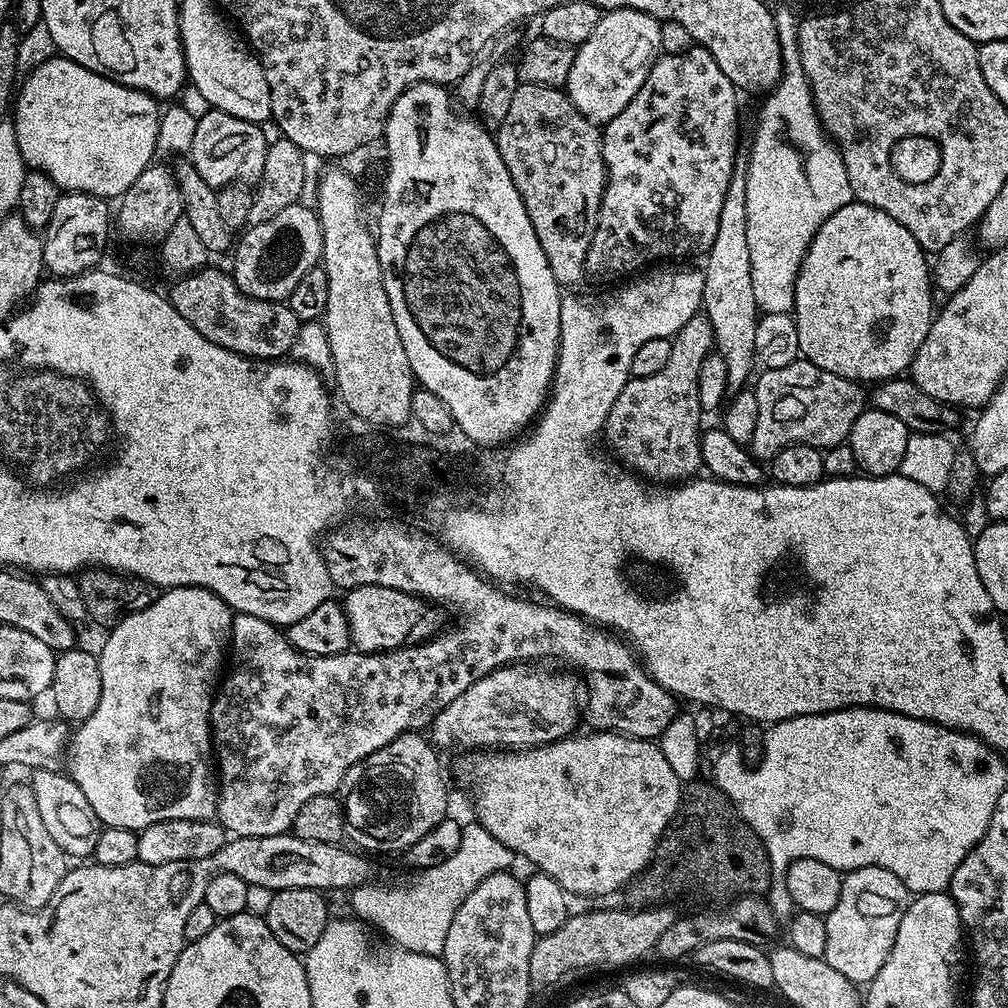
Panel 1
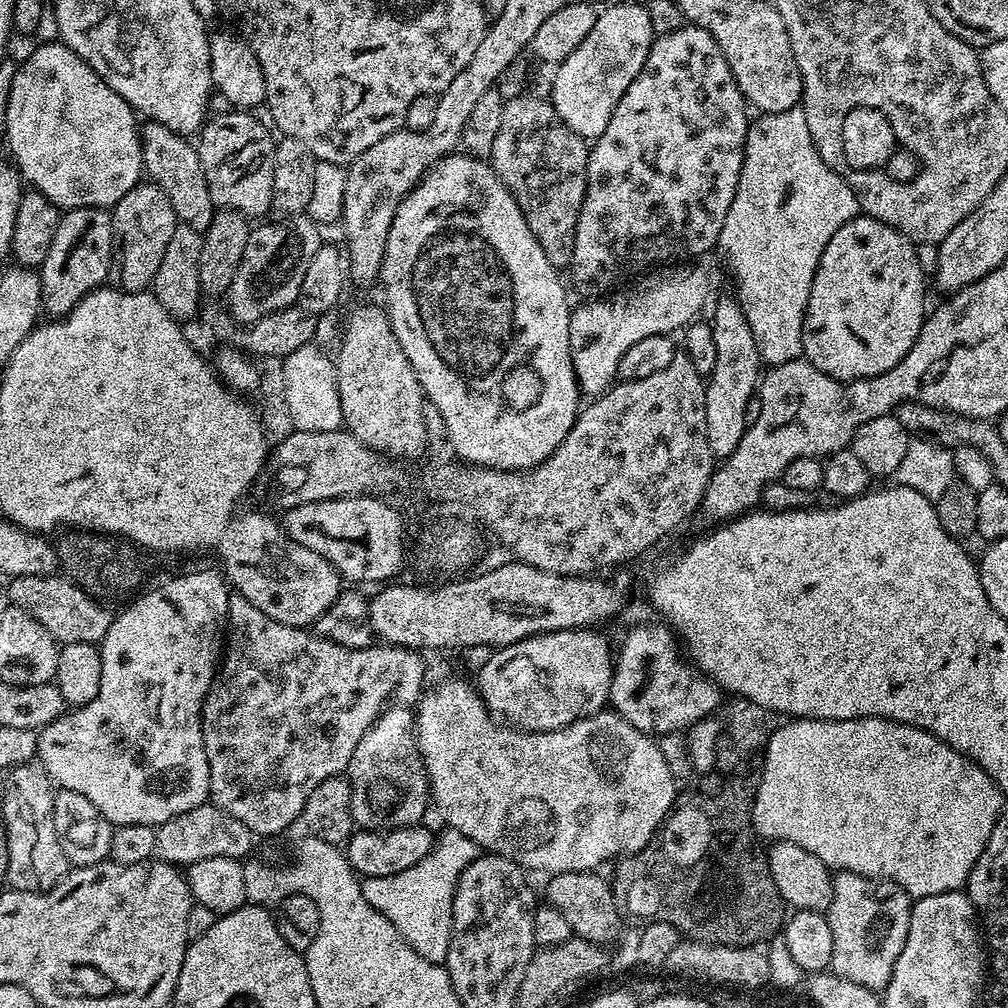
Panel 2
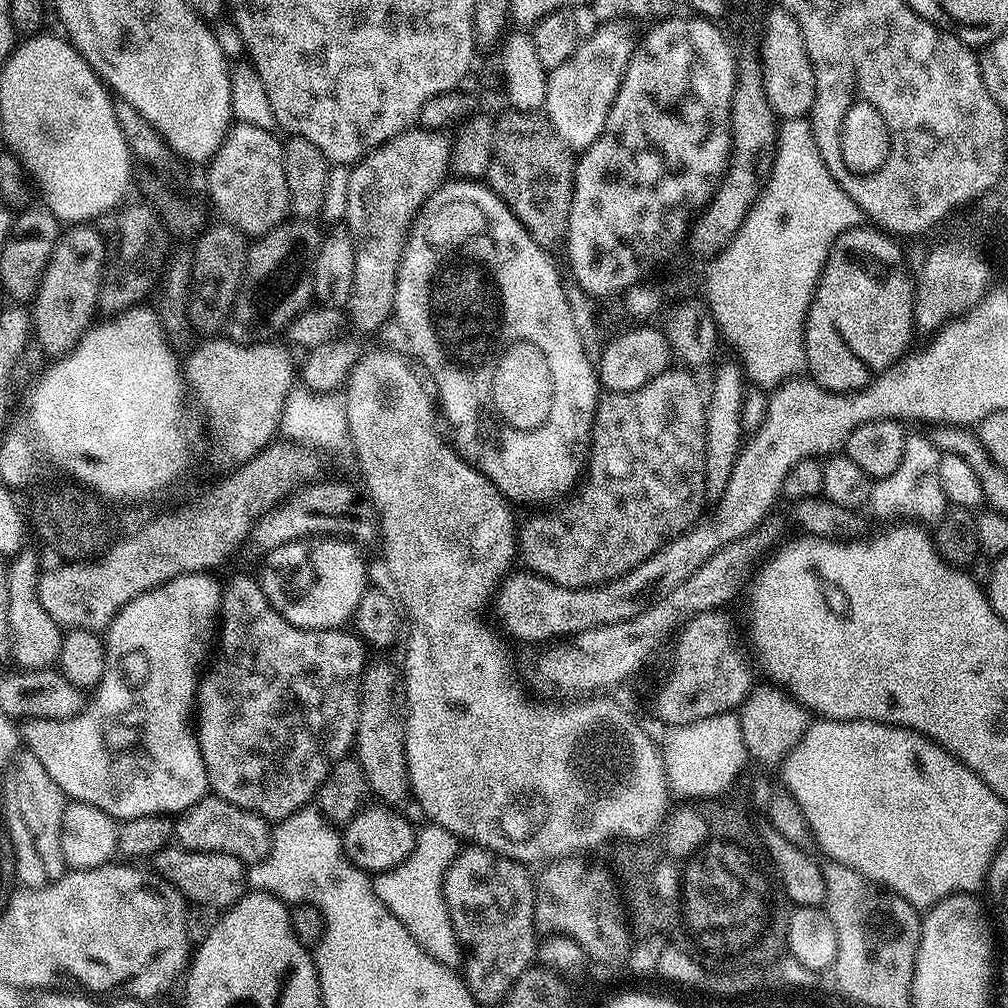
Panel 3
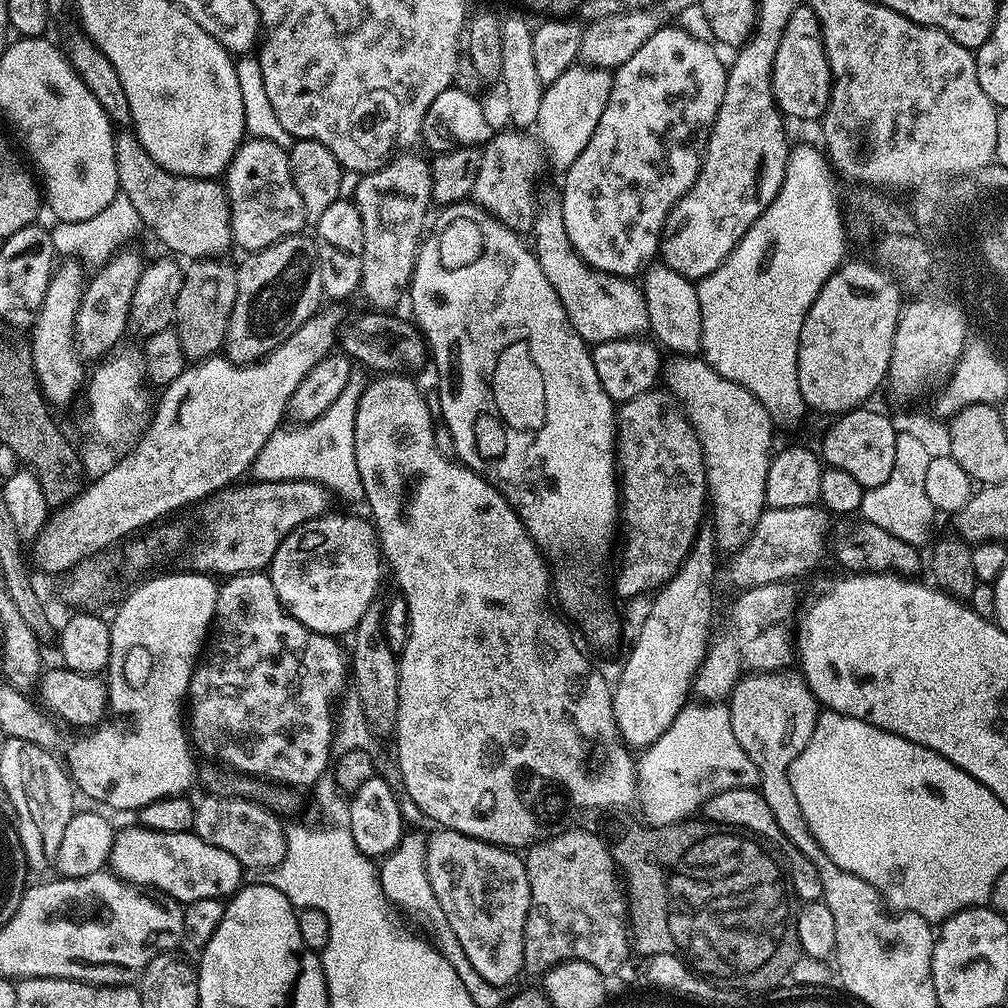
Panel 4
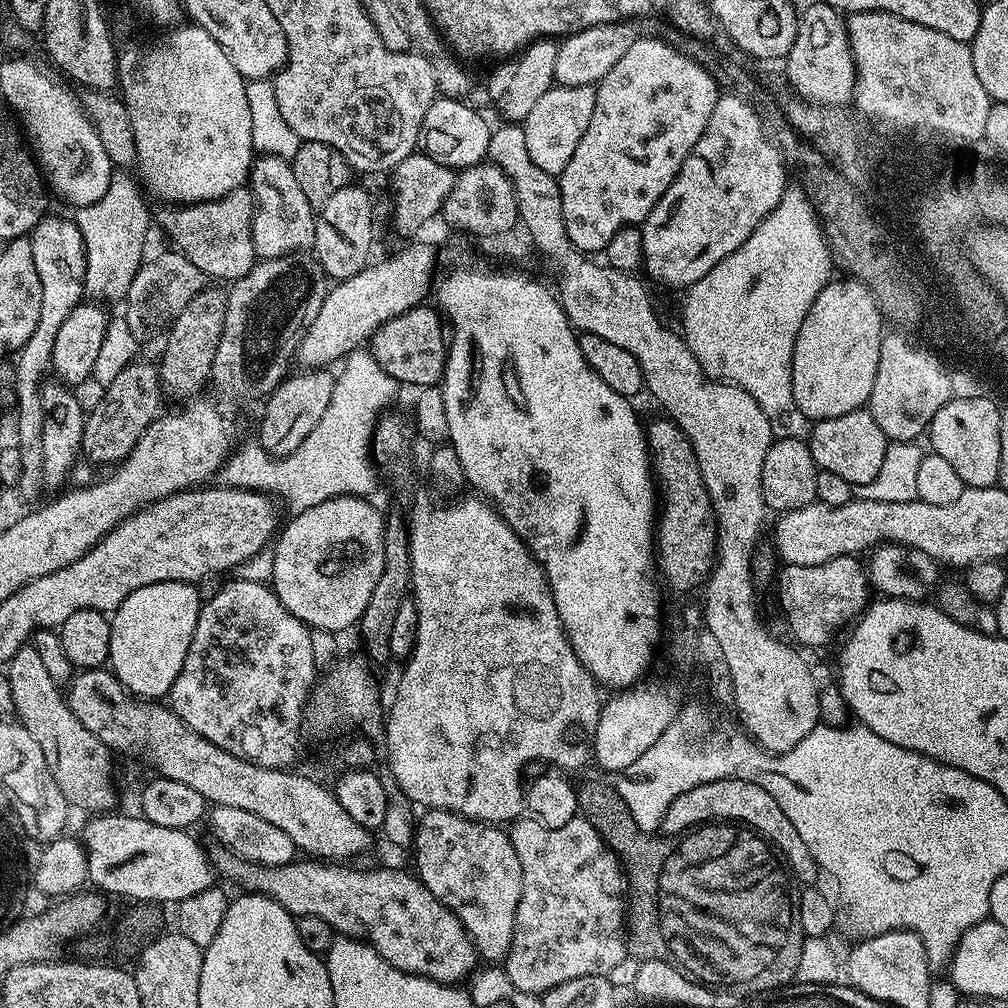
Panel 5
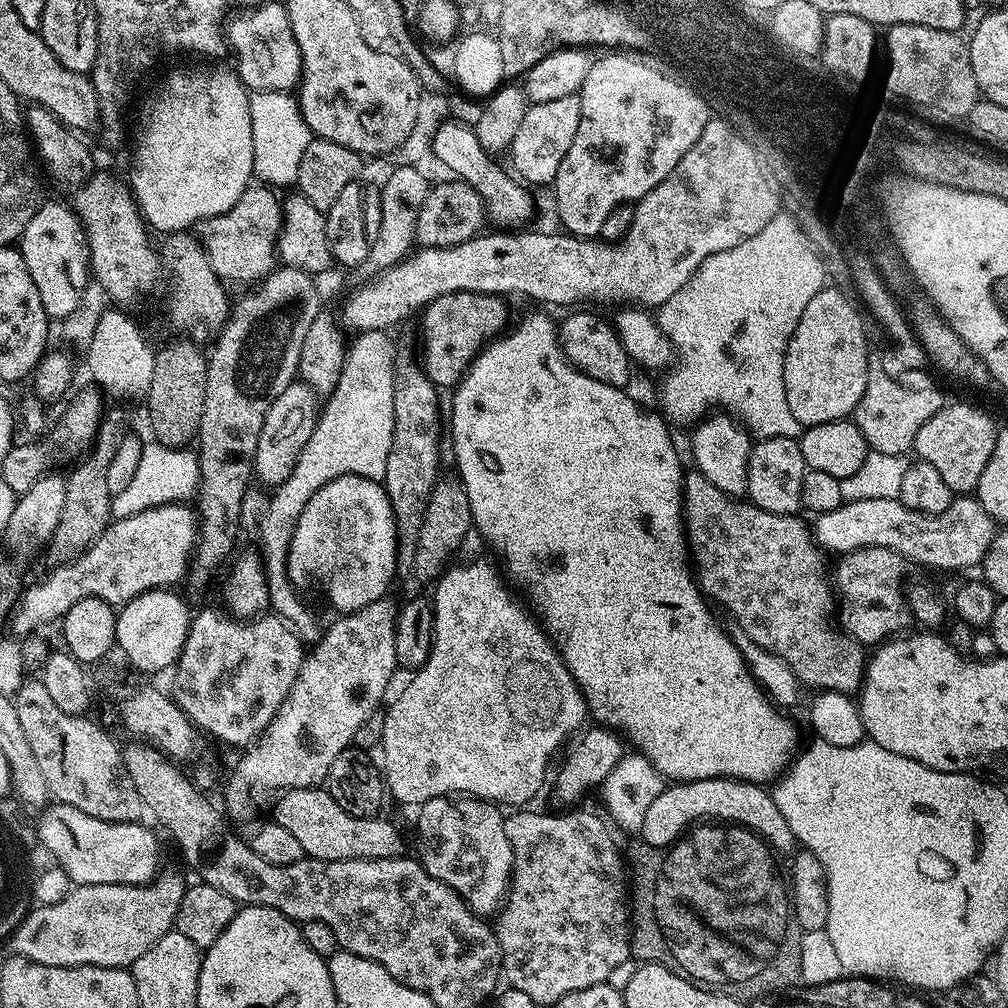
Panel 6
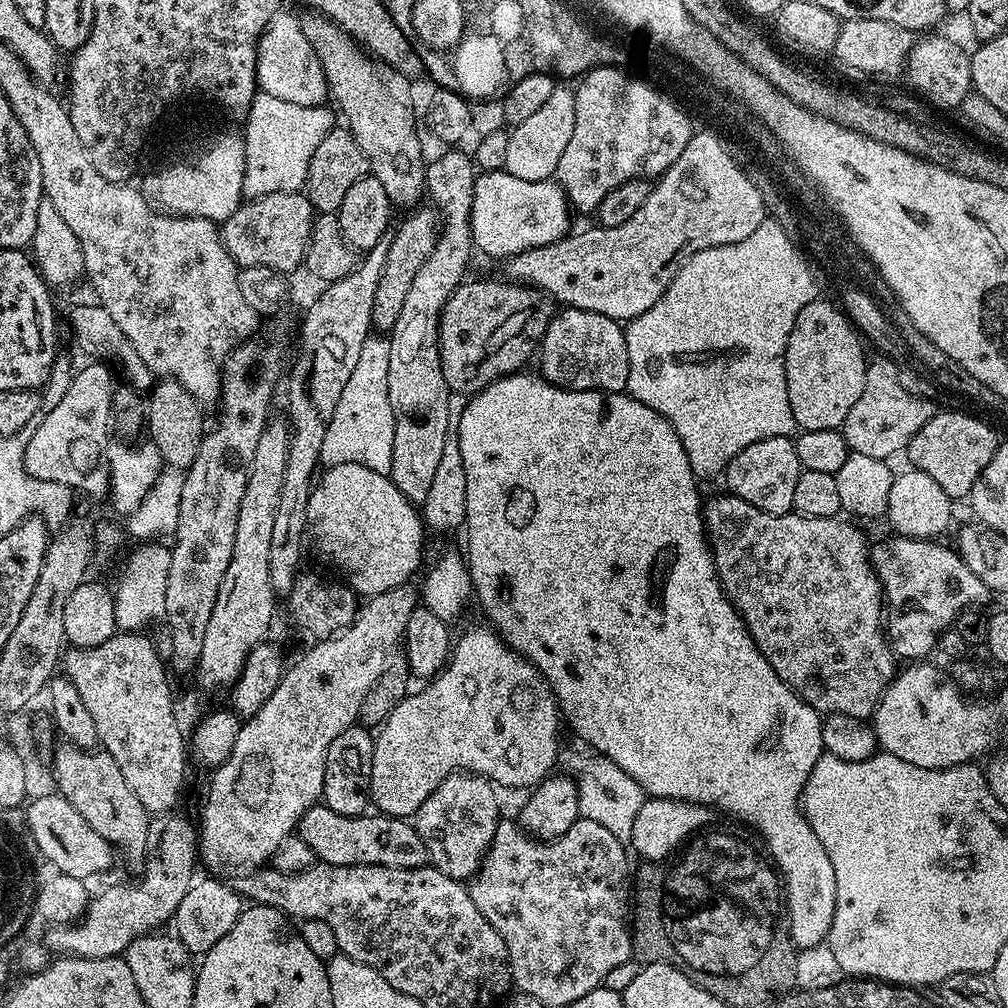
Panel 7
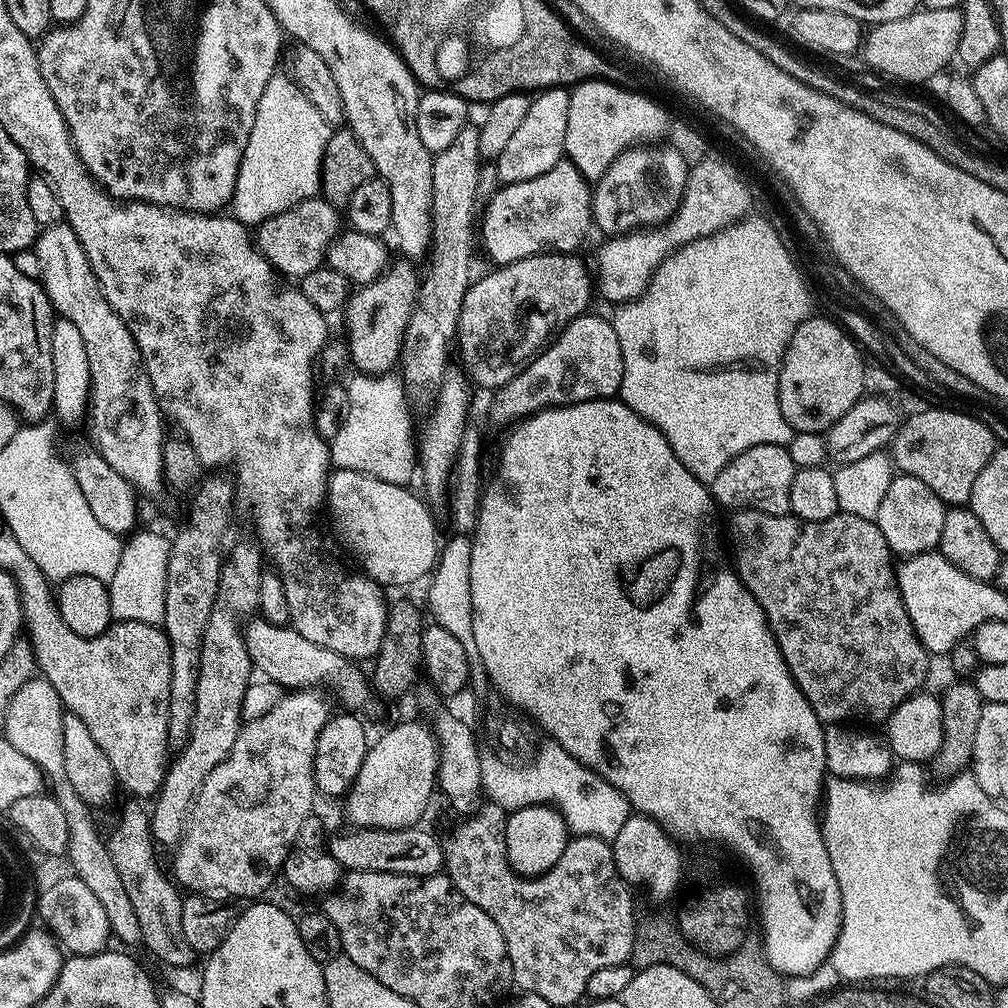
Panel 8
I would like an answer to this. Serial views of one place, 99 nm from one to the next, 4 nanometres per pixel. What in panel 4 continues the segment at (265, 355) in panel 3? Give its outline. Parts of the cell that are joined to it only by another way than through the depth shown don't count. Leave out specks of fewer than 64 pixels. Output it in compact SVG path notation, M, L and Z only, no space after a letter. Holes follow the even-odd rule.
M324 306L317 310L306 323L298 326L298 330L294 330L294 334L290 334L290 338L286 338L274 351L253 364L236 364L223 354L189 363L184 372L161 391L164 393L157 404L155 401L147 428L125 451L129 452L113 468L106 469L93 484L91 481L81 488L69 504L57 507L49 515L34 541L36 549L32 556L37 566L44 572L67 573L83 560L100 554L103 548L116 543L119 545L125 538L163 521L163 516L187 504L199 505L220 489L235 485L243 477L240 475L251 469L258 450L266 446L266 438L270 438L270 434L281 427L290 394L298 390L298 382L302 382L302 378L310 374L321 358L337 347L338 333L345 323L346 315L340 306L328 307L332 308Z

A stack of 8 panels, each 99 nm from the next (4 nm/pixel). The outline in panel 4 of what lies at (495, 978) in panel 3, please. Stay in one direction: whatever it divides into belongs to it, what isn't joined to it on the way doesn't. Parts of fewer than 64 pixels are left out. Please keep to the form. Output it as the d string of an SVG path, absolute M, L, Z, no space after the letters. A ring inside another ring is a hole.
M437 827L435 831L436 833L431 833L428 836L428 845L426 846L426 870L430 878L430 890L434 890L434 898L438 898L438 906L442 906L442 914L446 914L446 922L450 922L450 930L454 930L454 938L458 938L462 950L466 950L466 958L470 958L470 965L474 970L488 983L508 986L508 983L516 975L521 975L524 966L524 931L526 930L526 918L530 910L530 878L524 861L515 851L499 848L496 844L479 840L477 836L467 836L458 830L441 827Z

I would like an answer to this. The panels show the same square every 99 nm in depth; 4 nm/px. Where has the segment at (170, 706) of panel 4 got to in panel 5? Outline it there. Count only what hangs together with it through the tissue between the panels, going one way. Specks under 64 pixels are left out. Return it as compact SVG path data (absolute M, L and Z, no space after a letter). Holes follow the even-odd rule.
M187 580L142 586L142 590L134 590L134 594L126 597L122 606L111 613L108 664L132 695L159 701L171 693L174 678L178 678L186 662L200 617L202 596L196 593L196 588L195 583Z

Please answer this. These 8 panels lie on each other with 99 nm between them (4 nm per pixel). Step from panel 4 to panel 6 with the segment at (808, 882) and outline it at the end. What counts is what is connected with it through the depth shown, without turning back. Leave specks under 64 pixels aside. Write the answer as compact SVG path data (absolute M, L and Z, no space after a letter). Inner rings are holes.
M730 776L669 783L662 794L654 798L650 810L646 810L646 818L642 820L642 830L638 836L645 844L666 848L669 844L675 844L697 822L705 818L732 818L728 816L736 816L737 825L751 828L753 832L763 836L777 853L785 854L792 847L797 847L798 841L790 830L790 822L782 818L782 810L778 810L771 791L763 784L733 780Z

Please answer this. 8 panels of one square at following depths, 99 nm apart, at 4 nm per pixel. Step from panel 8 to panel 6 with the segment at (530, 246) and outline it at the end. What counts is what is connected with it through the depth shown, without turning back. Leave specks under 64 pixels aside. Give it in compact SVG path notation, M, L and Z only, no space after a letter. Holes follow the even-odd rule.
M447 120L439 126L434 138L432 149L439 159L451 168L457 179L470 185L478 191L484 200L487 217L498 223L502 228L516 228L526 221L534 212L534 202L530 191L520 183L513 175L509 176L503 168L492 159L491 153L487 152L477 138L476 131L469 125ZM526 190L528 191L526 191Z

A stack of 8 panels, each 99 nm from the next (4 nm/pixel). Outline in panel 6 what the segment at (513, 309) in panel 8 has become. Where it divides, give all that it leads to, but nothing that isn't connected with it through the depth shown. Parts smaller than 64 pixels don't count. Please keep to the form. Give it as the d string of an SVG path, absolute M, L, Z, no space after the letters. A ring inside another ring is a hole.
M455 292L442 294L442 298L422 309L419 317L420 336L424 339L422 367L437 389L455 389L482 345L505 331L508 308L504 303L499 296L487 296L481 292Z

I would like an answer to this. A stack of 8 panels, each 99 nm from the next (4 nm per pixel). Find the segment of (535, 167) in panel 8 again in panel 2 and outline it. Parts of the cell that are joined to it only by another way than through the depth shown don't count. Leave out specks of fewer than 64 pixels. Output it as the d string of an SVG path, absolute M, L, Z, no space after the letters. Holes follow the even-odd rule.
M643 3L616 4L597 15L594 30L586 34L582 46L570 58L559 64L552 80L550 99L554 110L574 134L594 142L606 130L606 122L610 122L614 106L626 94L626 86L638 78L638 70L642 70L646 54L650 54L653 39L650 14Z

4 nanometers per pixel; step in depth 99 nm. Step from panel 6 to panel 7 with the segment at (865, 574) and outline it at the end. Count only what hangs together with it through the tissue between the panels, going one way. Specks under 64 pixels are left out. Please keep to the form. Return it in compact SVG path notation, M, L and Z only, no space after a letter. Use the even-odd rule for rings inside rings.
M892 534L889 540L880 540L871 545L870 555L872 569L884 588L884 602L886 605L886 635L893 652L904 662L920 662L932 652L932 647L955 625L956 616L965 608L984 606L990 599L986 582L981 582L962 562L955 547L948 548L944 542L935 539L916 540L913 536Z

